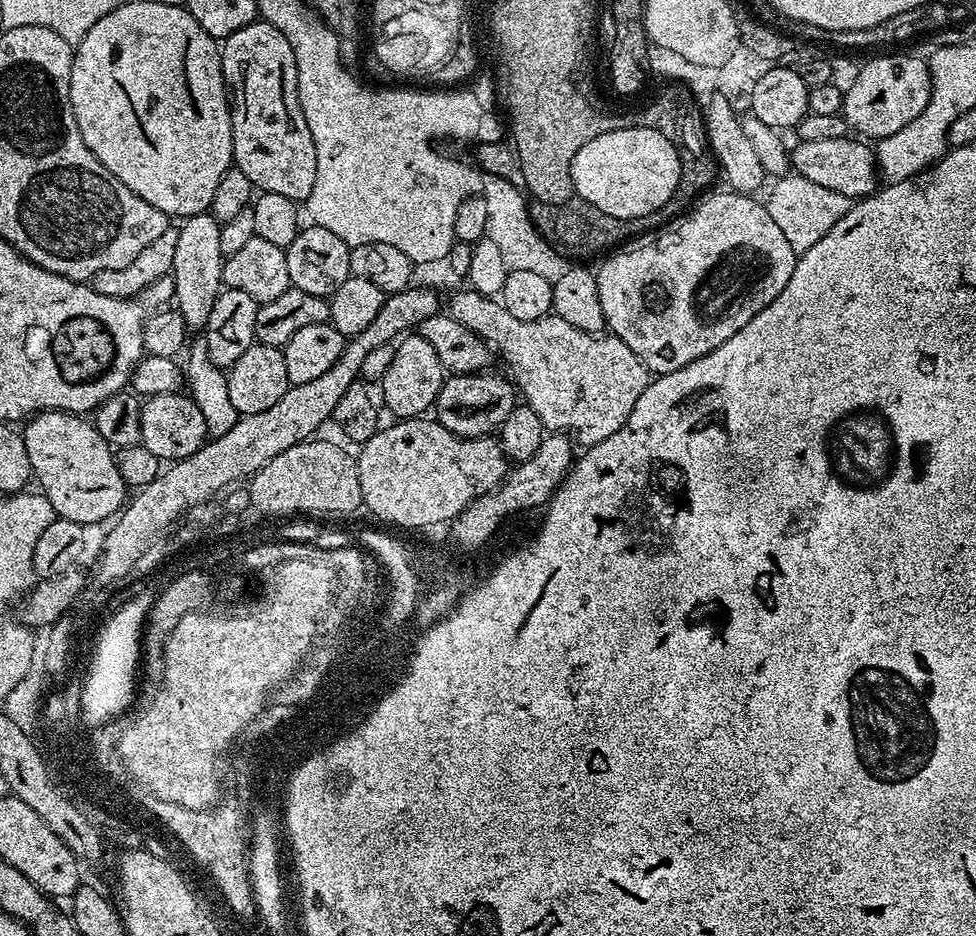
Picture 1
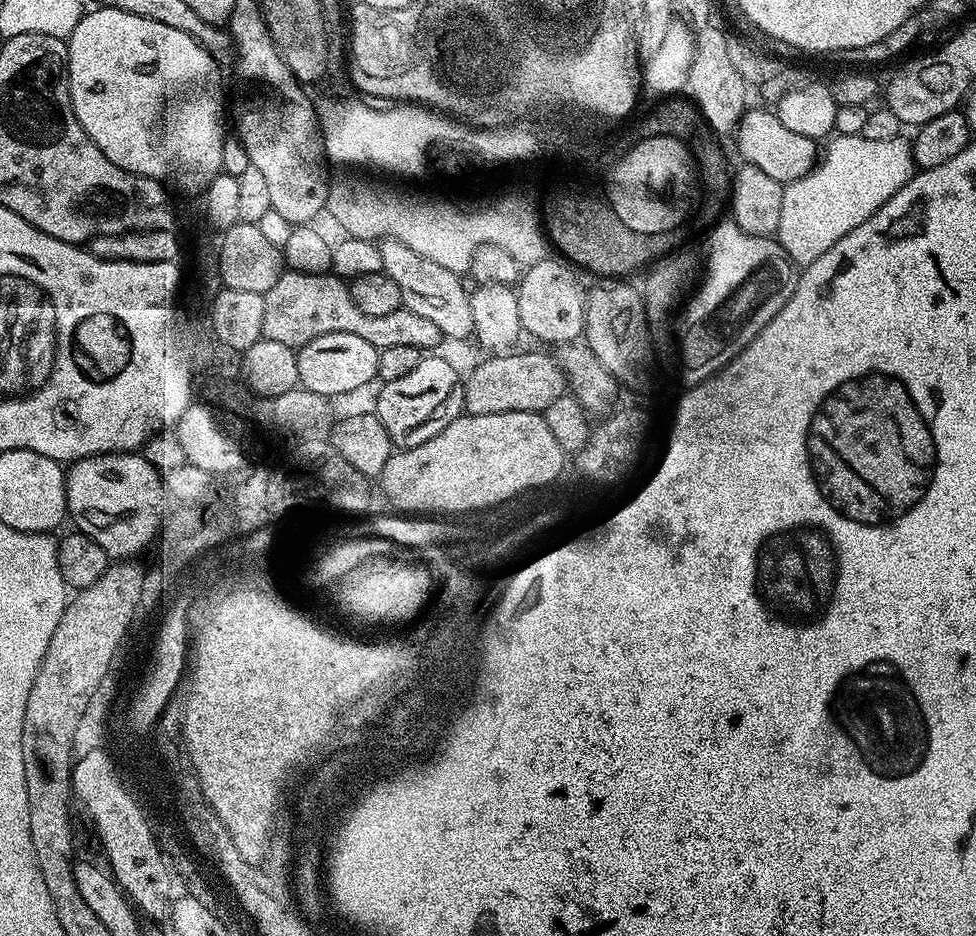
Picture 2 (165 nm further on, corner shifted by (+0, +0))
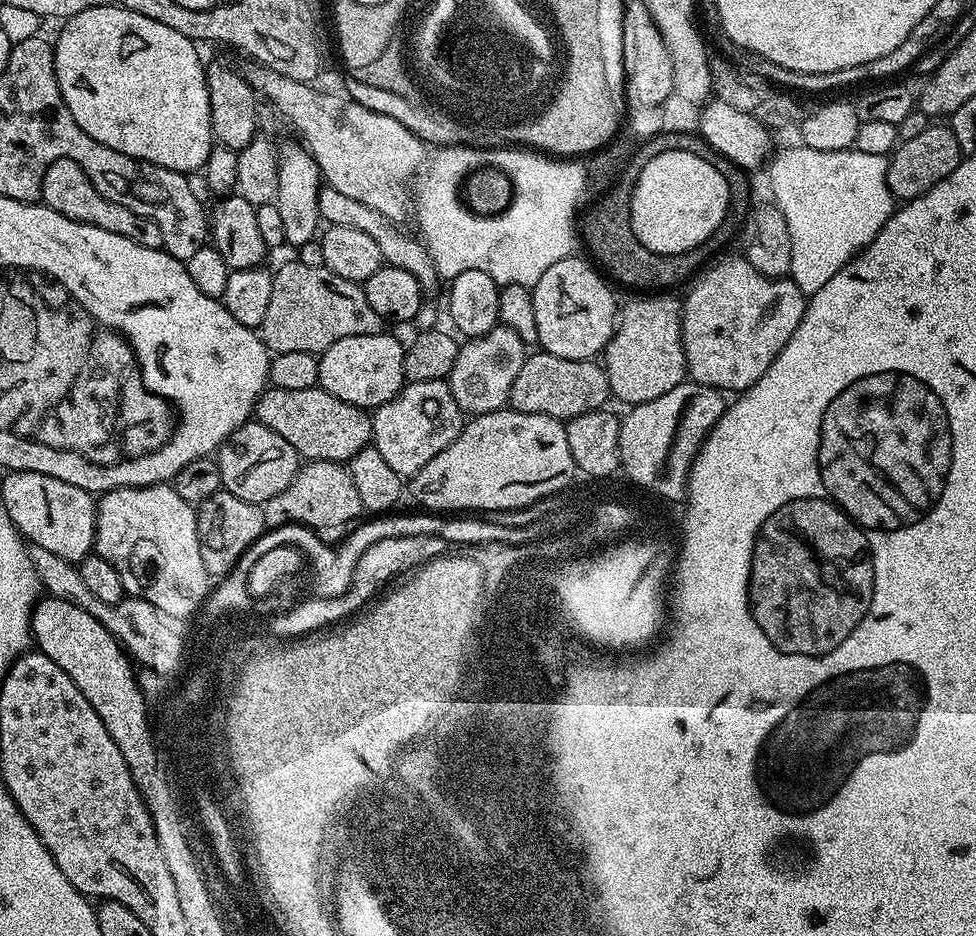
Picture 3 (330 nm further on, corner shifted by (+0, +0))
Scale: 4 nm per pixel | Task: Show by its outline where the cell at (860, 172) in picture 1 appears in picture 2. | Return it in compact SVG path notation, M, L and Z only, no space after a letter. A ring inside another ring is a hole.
M749 107L736 127L734 141L740 151L741 161L744 164L753 164L755 168L770 174L774 182L779 184L793 184L798 178L810 174L818 163L817 141L806 138L806 134L798 134L782 126L782 122L776 116L775 111L764 108Z

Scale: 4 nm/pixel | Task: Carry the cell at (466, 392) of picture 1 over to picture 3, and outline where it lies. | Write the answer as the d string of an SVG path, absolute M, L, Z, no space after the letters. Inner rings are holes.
M543 350L528 354L509 390L507 403L517 412L546 414L555 420L567 422L578 414L603 409L610 400L608 375L596 360L558 358Z

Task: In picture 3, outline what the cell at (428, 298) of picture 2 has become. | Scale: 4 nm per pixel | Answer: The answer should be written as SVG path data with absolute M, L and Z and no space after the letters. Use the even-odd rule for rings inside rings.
M327 186L321 187L318 194L318 210L320 219L325 225L354 226L354 230L362 230L362 234L370 234L370 238L374 238L374 242L378 246L381 261L390 268L410 270L410 274L414 274L414 278L418 278L421 288L431 290L438 283L436 267L423 239L417 238L415 235L413 235L414 237L407 236L403 232L405 230L403 227L393 224L382 214L378 214L378 210L373 210L371 206L362 206L362 202L357 202L355 198L346 198L346 194Z

